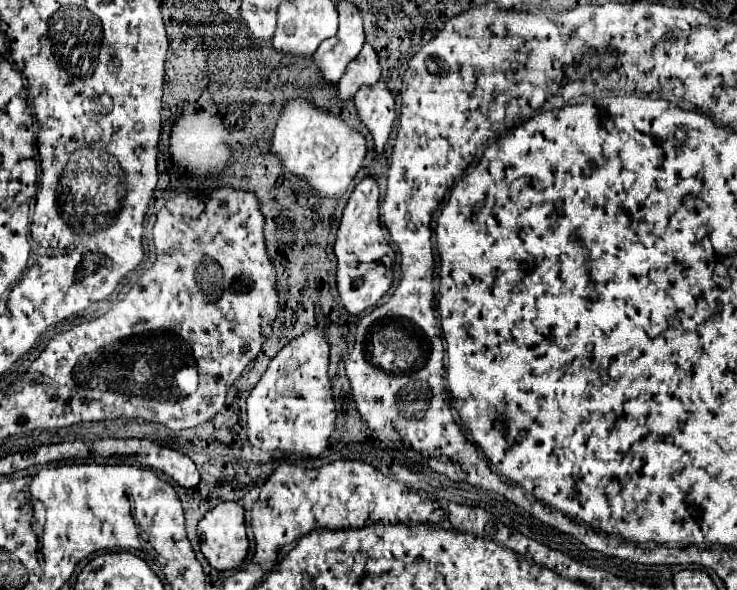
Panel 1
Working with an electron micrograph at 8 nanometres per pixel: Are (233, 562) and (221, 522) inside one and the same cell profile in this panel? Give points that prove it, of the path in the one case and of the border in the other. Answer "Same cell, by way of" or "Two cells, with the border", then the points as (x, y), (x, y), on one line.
Same cell, by way of (224, 541)

